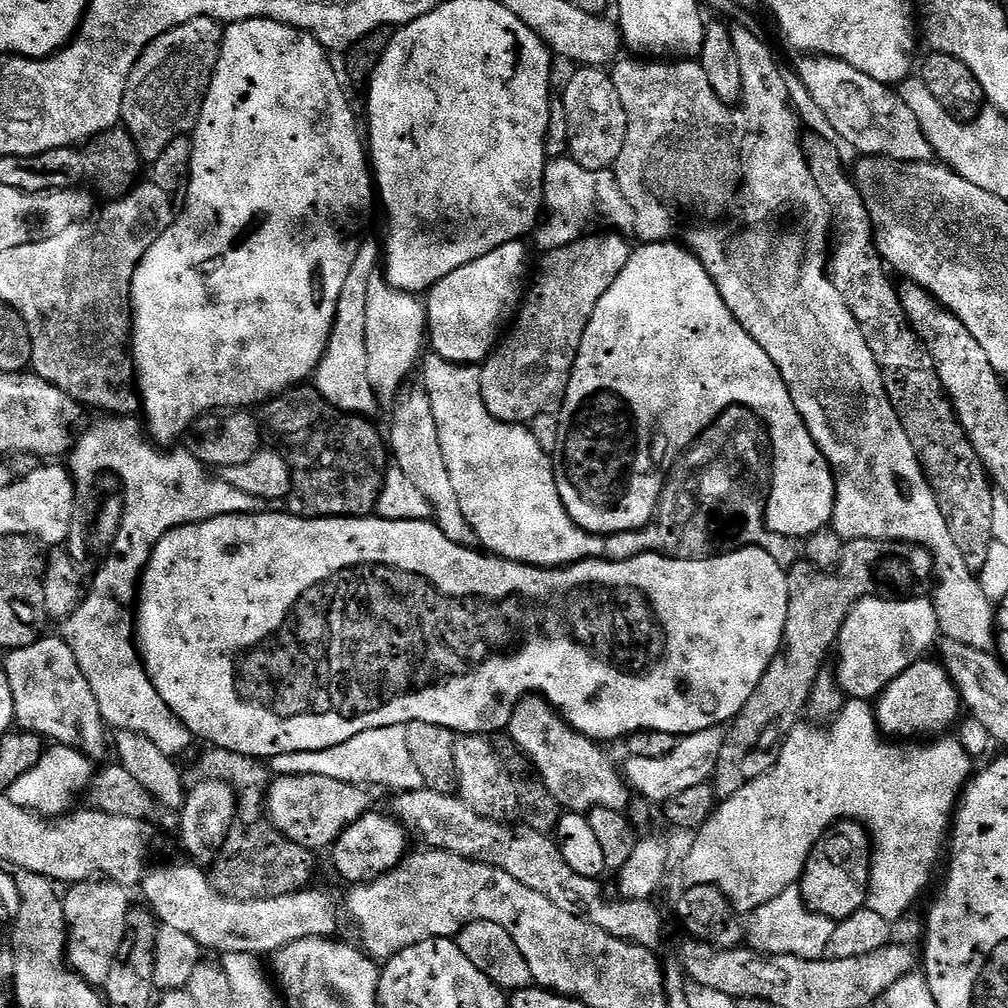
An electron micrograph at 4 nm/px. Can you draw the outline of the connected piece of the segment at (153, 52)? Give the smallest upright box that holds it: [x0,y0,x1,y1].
[120,16,224,162]

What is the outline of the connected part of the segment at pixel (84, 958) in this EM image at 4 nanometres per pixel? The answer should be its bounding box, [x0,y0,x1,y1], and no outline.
[63,878,130,986]

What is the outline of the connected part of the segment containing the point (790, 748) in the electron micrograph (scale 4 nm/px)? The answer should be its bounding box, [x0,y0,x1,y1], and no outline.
[684,699,974,922]

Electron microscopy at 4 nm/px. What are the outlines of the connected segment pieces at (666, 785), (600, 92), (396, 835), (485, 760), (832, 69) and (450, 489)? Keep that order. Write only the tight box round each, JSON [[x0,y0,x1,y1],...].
[[622,727,724,802],[562,66,626,172],[330,810,409,885],[454,735,517,822],[798,54,934,162],[390,383,477,546]]

